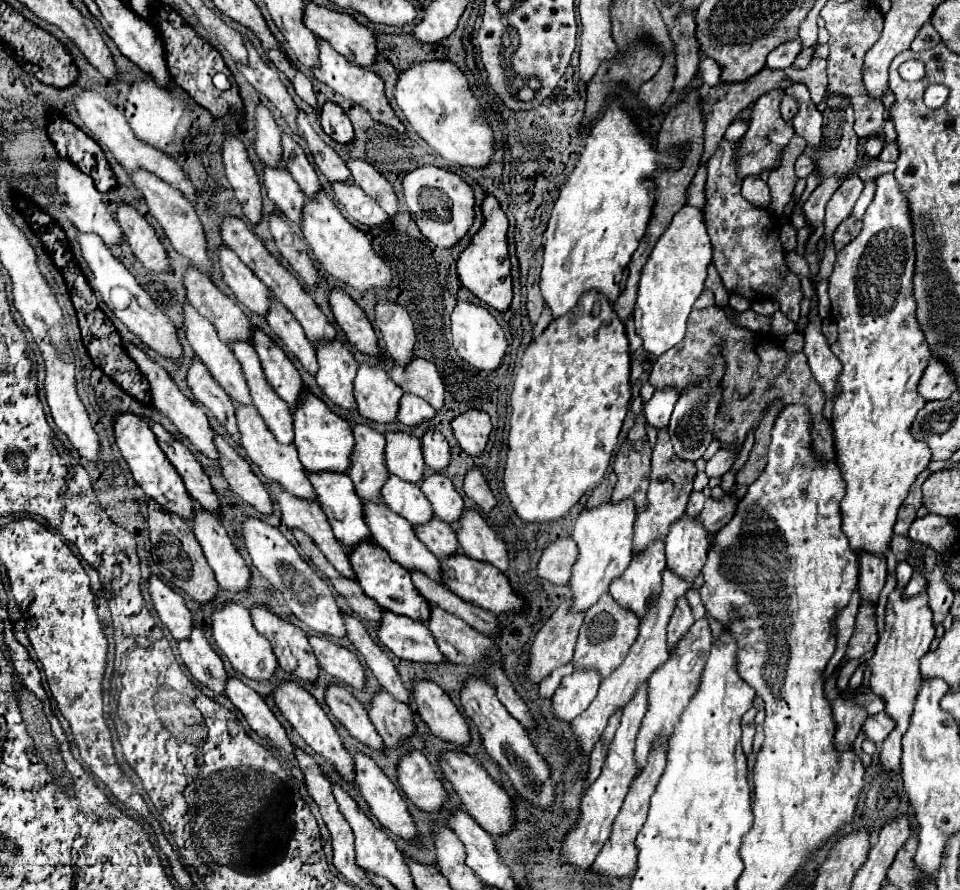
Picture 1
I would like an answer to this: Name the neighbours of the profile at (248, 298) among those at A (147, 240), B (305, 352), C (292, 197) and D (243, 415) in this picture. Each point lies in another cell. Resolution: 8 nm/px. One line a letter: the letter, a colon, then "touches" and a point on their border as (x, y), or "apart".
A: apart
B: touches (269, 305)
C: apart
D: apart

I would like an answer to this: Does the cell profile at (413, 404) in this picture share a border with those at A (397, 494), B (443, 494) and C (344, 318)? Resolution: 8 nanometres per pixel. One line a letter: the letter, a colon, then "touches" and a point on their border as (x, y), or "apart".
A: apart
B: apart
C: apart

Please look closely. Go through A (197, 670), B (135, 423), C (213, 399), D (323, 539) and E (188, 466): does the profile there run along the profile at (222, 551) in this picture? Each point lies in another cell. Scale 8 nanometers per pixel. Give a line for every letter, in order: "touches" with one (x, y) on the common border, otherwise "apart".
A: apart
B: touches (192, 512)
C: apart
D: apart
E: touches (205, 508)

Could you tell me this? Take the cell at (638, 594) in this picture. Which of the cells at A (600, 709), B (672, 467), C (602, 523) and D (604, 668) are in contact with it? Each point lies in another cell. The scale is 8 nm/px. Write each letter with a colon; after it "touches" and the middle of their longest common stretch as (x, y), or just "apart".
A: touches (657, 597)
B: touches (647, 547)
C: touches (620, 574)
D: touches (623, 607)

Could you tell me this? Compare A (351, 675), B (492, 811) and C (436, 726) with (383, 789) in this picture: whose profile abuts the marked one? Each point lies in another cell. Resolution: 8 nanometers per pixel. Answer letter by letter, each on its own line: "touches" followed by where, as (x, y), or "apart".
A: apart
B: apart
C: apart

